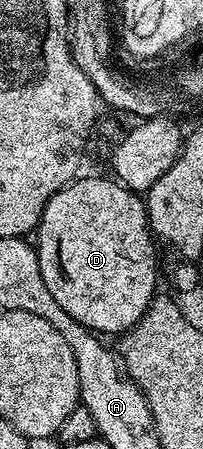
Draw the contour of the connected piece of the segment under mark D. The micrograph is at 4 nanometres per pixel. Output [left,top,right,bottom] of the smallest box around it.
[34,177,156,337]

